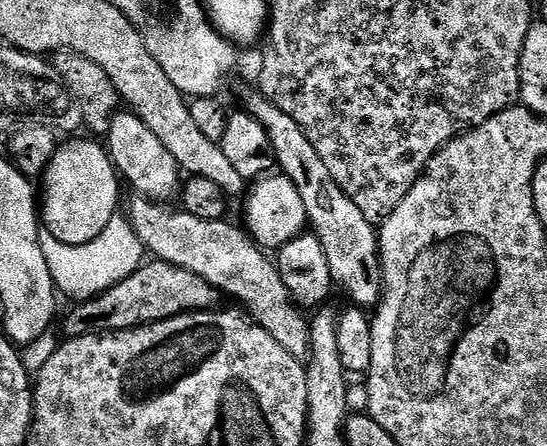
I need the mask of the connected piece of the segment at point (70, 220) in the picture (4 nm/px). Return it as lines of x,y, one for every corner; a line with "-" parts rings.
71,137
67,143
63,142
58,146
54,157
50,159
49,165
46,167
45,171
41,176
41,182
43,182
43,191
41,187
41,217
46,227
46,230
53,233
58,239
62,240
63,243
69,243
77,245
79,243
88,243
95,237
97,237
107,225
109,221
112,220
113,216
118,214
119,207
119,183
121,184
121,179
118,171
115,169
115,165
111,160
110,152
99,142
99,144
89,141
87,139
73,139
77,137

